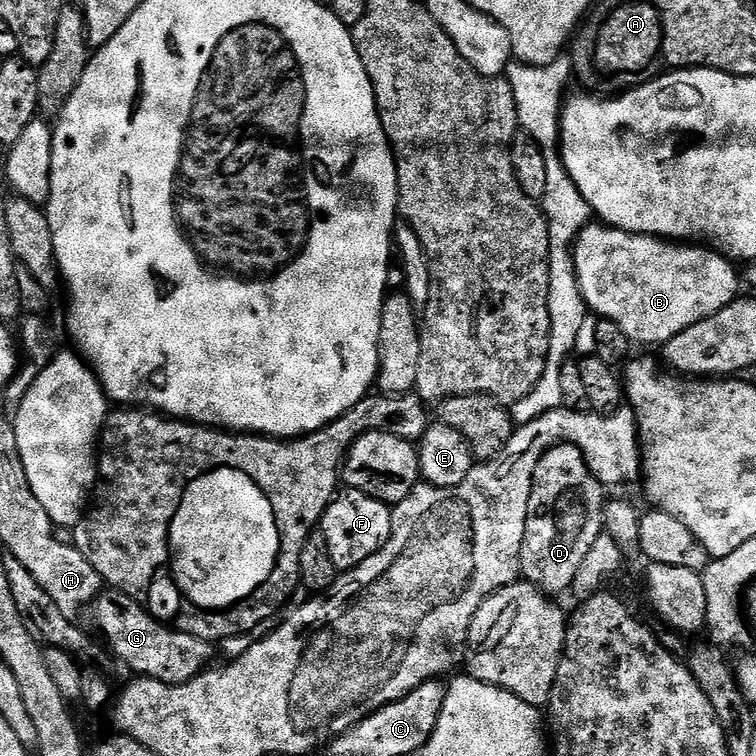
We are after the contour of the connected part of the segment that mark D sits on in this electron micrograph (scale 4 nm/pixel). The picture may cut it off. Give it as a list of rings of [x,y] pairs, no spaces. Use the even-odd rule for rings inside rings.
[[[557,444],[549,452],[542,454],[538,466],[534,466],[526,534],[522,538],[520,551],[520,576],[527,583],[533,584],[545,594],[567,593],[571,589],[586,554],[590,554],[590,546],[594,546],[594,542],[598,542],[604,532],[604,492],[605,485],[588,469],[585,449],[575,448],[572,444]]]

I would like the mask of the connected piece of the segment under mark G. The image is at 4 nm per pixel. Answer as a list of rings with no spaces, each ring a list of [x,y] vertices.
[[[115,590],[101,591],[94,601],[95,608],[96,624],[100,627],[100,632],[104,635],[109,650],[137,677],[166,682],[167,684],[184,684],[199,676],[209,667],[210,661],[208,659],[212,656],[213,648],[209,641],[176,631],[175,628],[157,620],[155,616],[151,616],[142,604],[139,604],[134,598],[130,598],[126,593]]]

